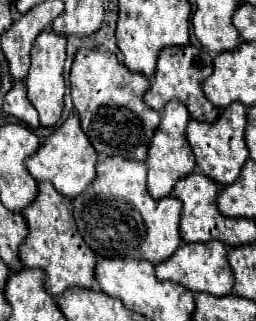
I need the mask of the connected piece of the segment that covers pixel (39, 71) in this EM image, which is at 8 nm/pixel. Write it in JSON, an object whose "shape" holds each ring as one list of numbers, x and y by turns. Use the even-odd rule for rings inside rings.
{"shape":[[52,30,40,32,38,40,34,40,34,48,30,50,30,72,24,84,28,88,28,100,40,114,42,126,56,126,60,122,64,92,66,92,66,82,62,76,64,60,66,60,66,36,56,34]]}

